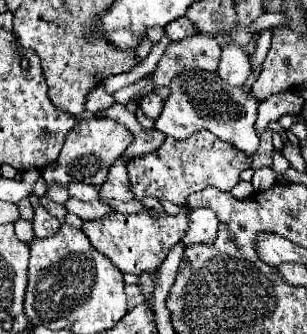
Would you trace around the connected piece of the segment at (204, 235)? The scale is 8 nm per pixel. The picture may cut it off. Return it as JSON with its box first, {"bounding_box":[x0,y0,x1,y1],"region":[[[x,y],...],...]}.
{"bounding_box":[180,209,218,245],"region":[[[192,209],[188,213],[188,231],[180,239],[184,245],[210,243],[218,231],[218,217],[210,209]]]}

